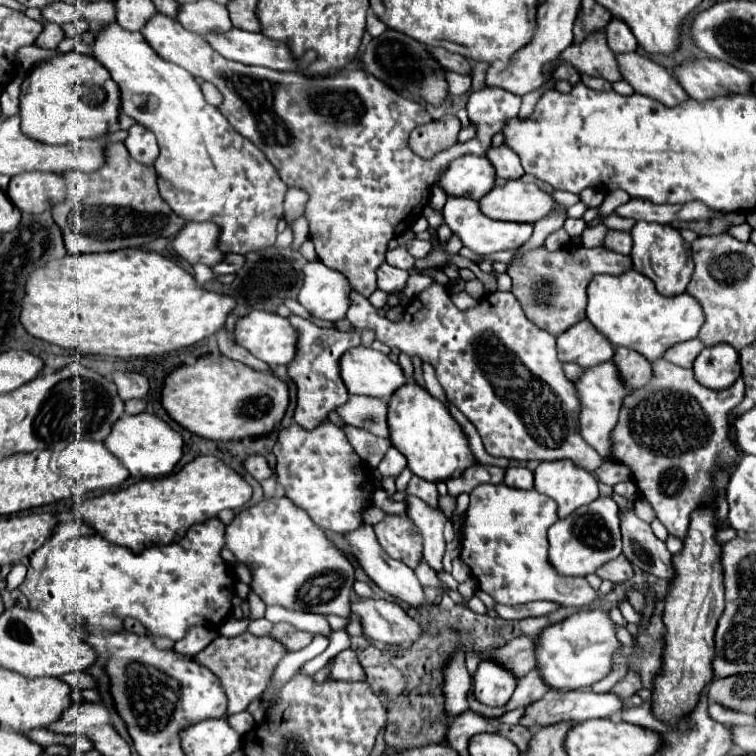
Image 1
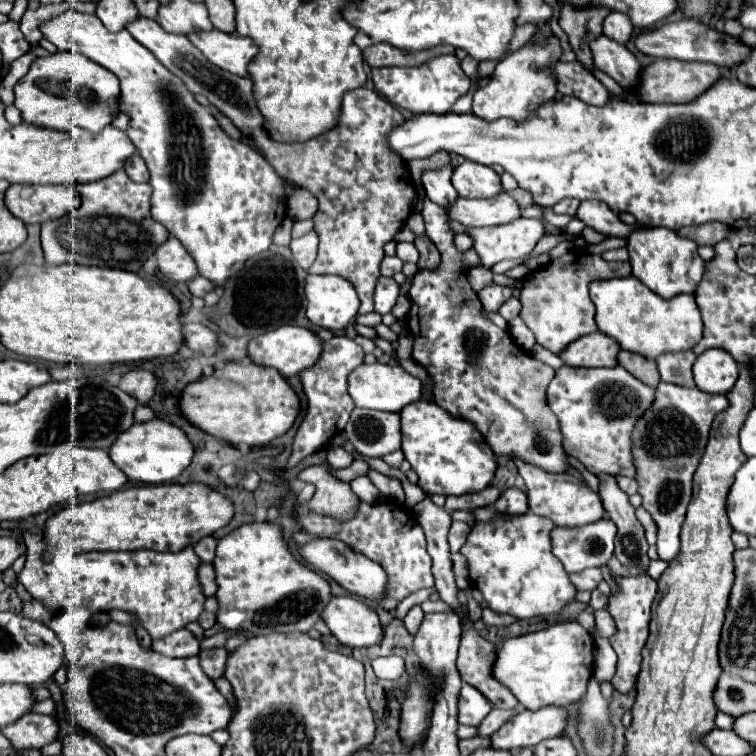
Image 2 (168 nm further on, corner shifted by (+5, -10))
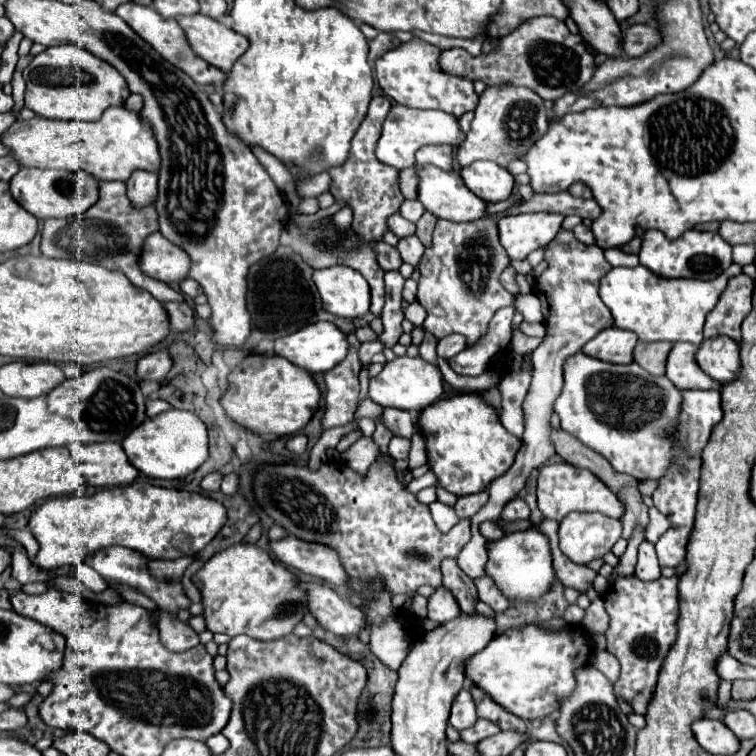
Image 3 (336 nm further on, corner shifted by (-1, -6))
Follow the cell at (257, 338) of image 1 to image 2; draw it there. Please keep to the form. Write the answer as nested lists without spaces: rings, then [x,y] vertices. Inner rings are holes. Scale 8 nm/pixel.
[[[285,324],[283,328],[277,328],[277,330],[271,330],[271,332],[265,332],[257,338],[253,338],[249,344],[249,358],[259,366],[273,366],[285,378],[289,378],[289,376],[299,374],[305,368],[311,368],[311,364],[315,364],[319,360],[321,348],[323,348],[323,340],[317,334],[313,334],[311,330],[301,328],[301,326]]]

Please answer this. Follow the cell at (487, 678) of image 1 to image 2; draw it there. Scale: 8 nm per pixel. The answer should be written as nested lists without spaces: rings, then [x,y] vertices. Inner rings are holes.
[[[469,684],[461,686],[461,692],[459,692],[459,714],[457,714],[459,724],[479,726],[481,720],[489,714],[489,710],[491,710],[491,704],[487,700],[483,700],[479,690],[471,688]]]

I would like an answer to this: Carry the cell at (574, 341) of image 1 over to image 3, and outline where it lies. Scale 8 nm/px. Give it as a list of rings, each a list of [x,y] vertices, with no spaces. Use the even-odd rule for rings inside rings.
[[[611,326],[607,330],[601,330],[595,338],[591,338],[581,352],[611,364],[631,364],[635,344],[637,336],[633,336],[633,332],[625,332],[621,328]]]

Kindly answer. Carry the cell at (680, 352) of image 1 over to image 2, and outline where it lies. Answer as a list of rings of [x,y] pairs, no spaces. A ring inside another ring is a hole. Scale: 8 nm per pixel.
[[[693,350],[687,352],[667,352],[663,356],[659,356],[657,368],[661,374],[663,382],[671,382],[677,386],[695,386],[693,382],[693,374],[691,374],[691,366],[695,362],[695,354]]]

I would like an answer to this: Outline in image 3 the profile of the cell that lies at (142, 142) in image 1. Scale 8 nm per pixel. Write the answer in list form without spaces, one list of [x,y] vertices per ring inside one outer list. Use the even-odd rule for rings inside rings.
[[[135,170],[127,180],[127,192],[137,208],[145,206],[157,196],[157,174],[147,170]]]

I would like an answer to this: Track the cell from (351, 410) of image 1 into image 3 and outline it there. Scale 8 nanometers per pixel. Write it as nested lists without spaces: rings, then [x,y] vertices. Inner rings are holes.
[[[383,408],[383,414],[377,420],[377,424],[383,424],[387,430],[393,432],[393,436],[401,436],[401,438],[411,438],[415,432],[411,412],[399,408]]]

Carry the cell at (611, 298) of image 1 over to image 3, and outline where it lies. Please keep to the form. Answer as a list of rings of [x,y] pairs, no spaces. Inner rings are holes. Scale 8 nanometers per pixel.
[[[733,262],[721,276],[713,280],[699,278],[677,278],[661,280],[653,276],[643,266],[635,268],[613,268],[607,276],[601,278],[599,296],[613,314],[615,326],[621,330],[631,330],[641,342],[703,342],[703,324],[707,314],[715,308],[721,290],[727,284],[727,278],[743,272],[743,266]]]

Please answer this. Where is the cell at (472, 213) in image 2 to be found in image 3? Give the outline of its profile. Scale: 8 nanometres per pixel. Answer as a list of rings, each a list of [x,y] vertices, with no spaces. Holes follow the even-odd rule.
[[[425,166],[417,168],[419,174],[419,202],[425,206],[425,210],[433,212],[437,218],[445,218],[451,222],[475,222],[483,216],[487,216],[487,202],[475,196],[461,180],[457,172],[441,172],[439,168]]]

